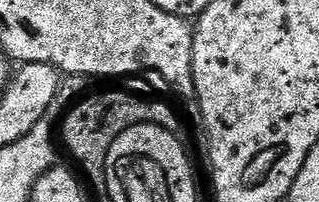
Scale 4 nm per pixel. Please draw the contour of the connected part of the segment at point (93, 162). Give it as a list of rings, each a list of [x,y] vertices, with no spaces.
[[[111,89],[108,93],[95,93],[92,97],[77,102],[68,111],[67,118],[63,121],[63,145],[83,168],[84,178],[87,176],[91,181],[102,182],[107,171],[109,147],[113,147],[115,140],[134,125],[156,125],[176,135],[182,134],[183,129],[178,115],[165,102],[146,101],[143,97]]]

